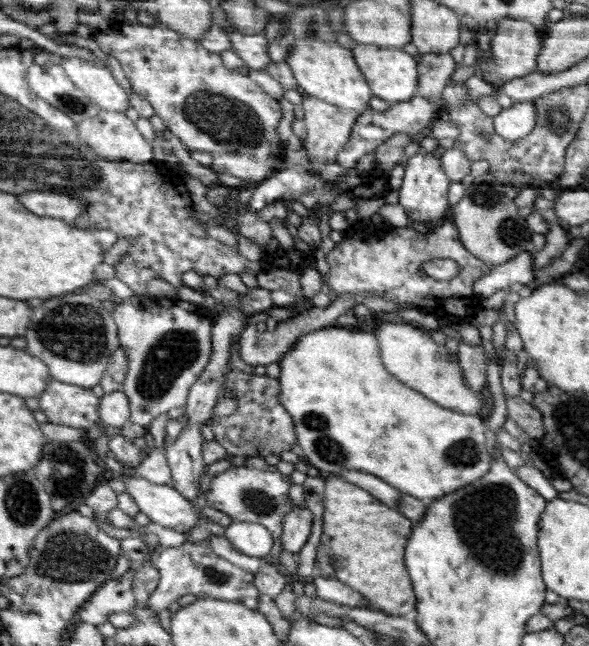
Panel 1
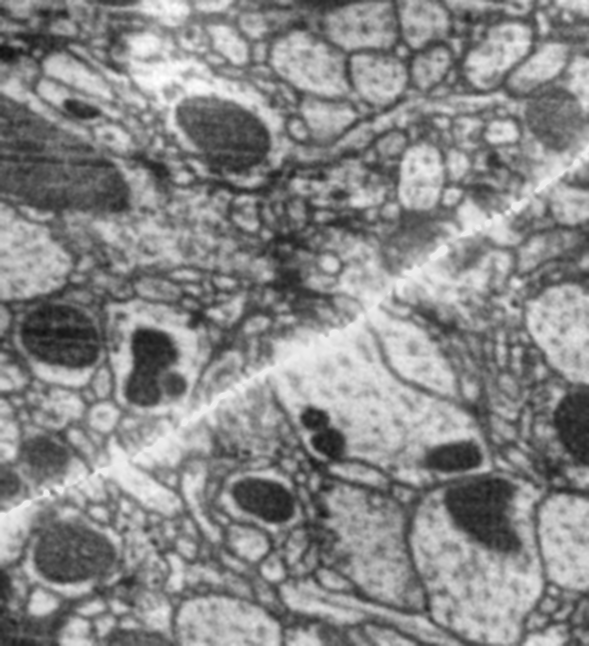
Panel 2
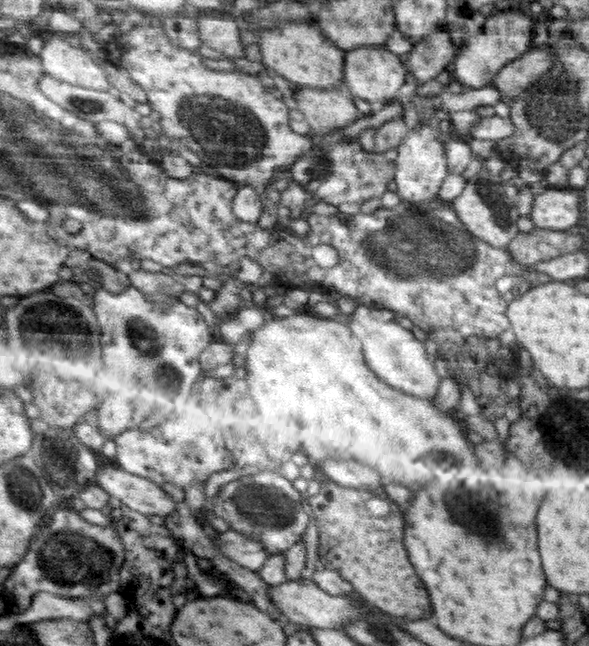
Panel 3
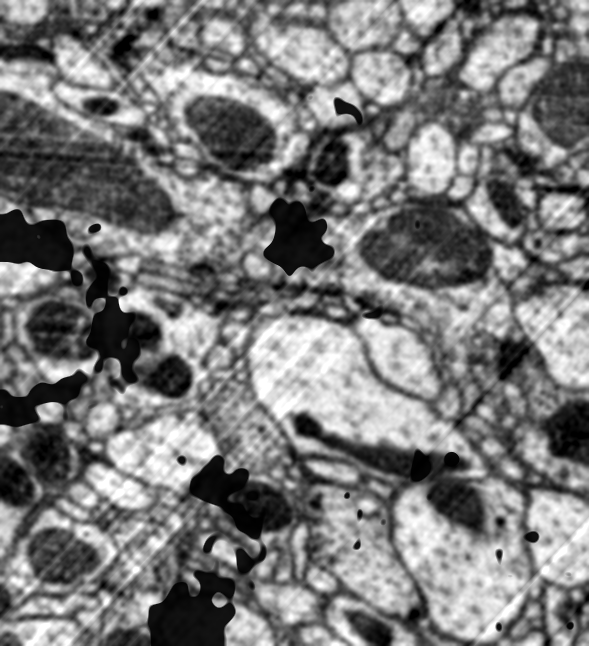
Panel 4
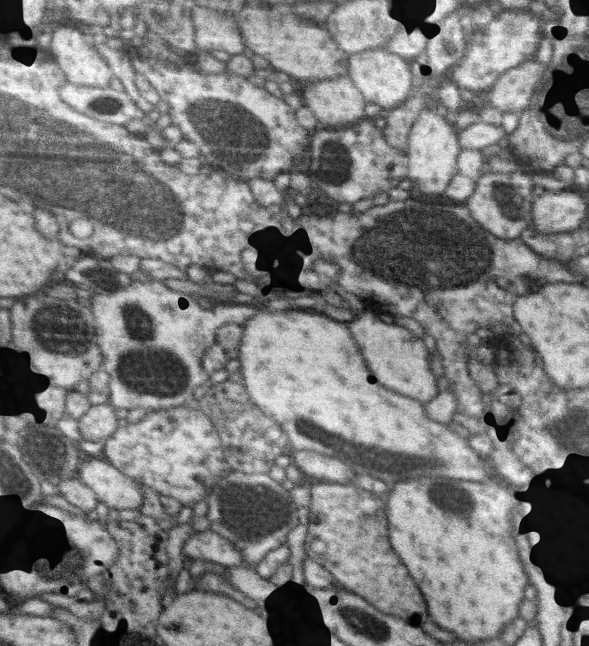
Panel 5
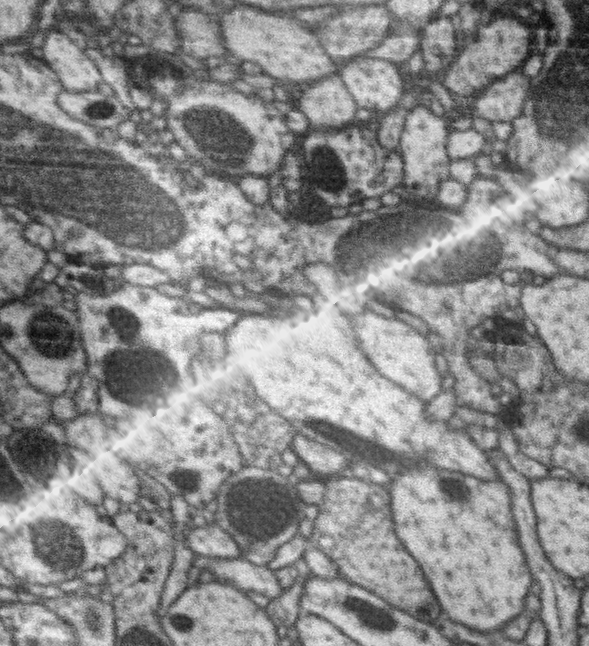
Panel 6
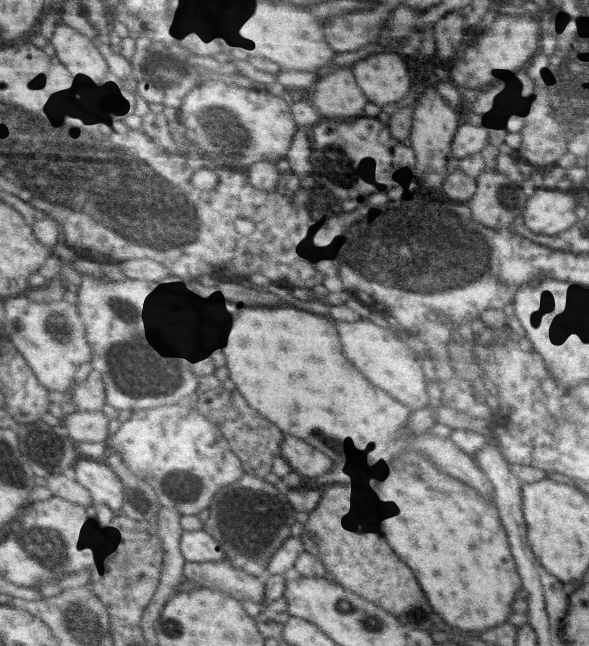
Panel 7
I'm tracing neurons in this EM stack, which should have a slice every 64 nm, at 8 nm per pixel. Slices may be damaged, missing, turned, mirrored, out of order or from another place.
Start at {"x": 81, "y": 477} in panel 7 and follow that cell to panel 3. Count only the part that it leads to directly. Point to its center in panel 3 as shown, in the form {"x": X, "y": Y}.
{"x": 146, "y": 497}

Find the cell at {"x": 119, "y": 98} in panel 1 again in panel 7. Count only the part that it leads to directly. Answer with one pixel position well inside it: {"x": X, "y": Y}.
{"x": 79, "y": 53}

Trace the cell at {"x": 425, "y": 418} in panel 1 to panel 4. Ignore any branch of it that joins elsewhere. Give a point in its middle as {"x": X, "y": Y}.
{"x": 313, "y": 374}

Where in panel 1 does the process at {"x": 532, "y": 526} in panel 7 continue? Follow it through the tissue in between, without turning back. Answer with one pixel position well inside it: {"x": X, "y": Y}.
{"x": 580, "y": 559}

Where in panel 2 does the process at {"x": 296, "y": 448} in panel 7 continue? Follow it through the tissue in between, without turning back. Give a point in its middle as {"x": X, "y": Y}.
{"x": 352, "y": 472}

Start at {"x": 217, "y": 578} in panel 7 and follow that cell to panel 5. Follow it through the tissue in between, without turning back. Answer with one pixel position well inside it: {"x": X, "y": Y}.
{"x": 244, "y": 580}

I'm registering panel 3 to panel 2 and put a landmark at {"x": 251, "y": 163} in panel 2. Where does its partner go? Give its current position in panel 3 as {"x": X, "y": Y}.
{"x": 249, "y": 158}

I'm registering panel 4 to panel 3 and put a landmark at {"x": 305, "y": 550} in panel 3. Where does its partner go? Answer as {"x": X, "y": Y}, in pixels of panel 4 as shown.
{"x": 297, "y": 549}

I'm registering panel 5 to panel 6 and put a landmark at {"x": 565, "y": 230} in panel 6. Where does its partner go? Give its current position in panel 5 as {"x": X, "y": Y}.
{"x": 557, "y": 236}

